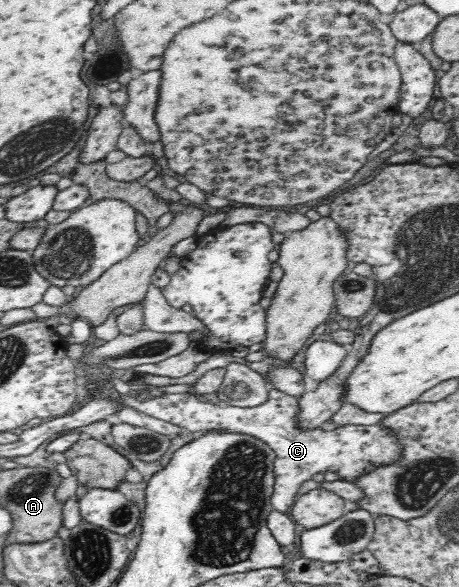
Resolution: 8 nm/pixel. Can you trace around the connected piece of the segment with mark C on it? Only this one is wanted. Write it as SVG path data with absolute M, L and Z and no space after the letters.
M269 388L269 400L253 408L221 407L217 404L202 402L190 392L183 394L165 394L160 397L142 398L134 393L121 395L126 406L179 425L182 430L209 433L240 433L253 436L270 446L275 451L275 484L271 502L273 510L284 513L295 502L299 487L311 480L317 472L335 472L343 481L354 482L362 474L368 473L379 465L388 465L402 455L397 437L393 430L380 424L345 424L331 432L324 432L321 427L302 430L298 427L296 416L299 410L298 398L289 396L281 390Z

